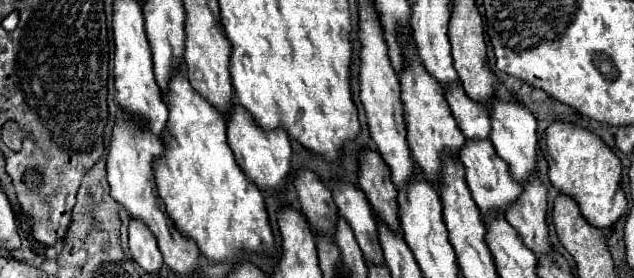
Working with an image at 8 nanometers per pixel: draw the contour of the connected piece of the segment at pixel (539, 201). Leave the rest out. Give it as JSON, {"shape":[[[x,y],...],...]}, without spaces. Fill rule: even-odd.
{"shape":[[[533,175],[523,185],[521,201],[517,201],[517,205],[513,205],[509,213],[505,213],[505,219],[517,229],[525,245],[535,255],[543,255],[553,249],[549,241],[549,229],[545,223],[545,211],[547,211],[547,189],[541,183],[541,179]]]}

